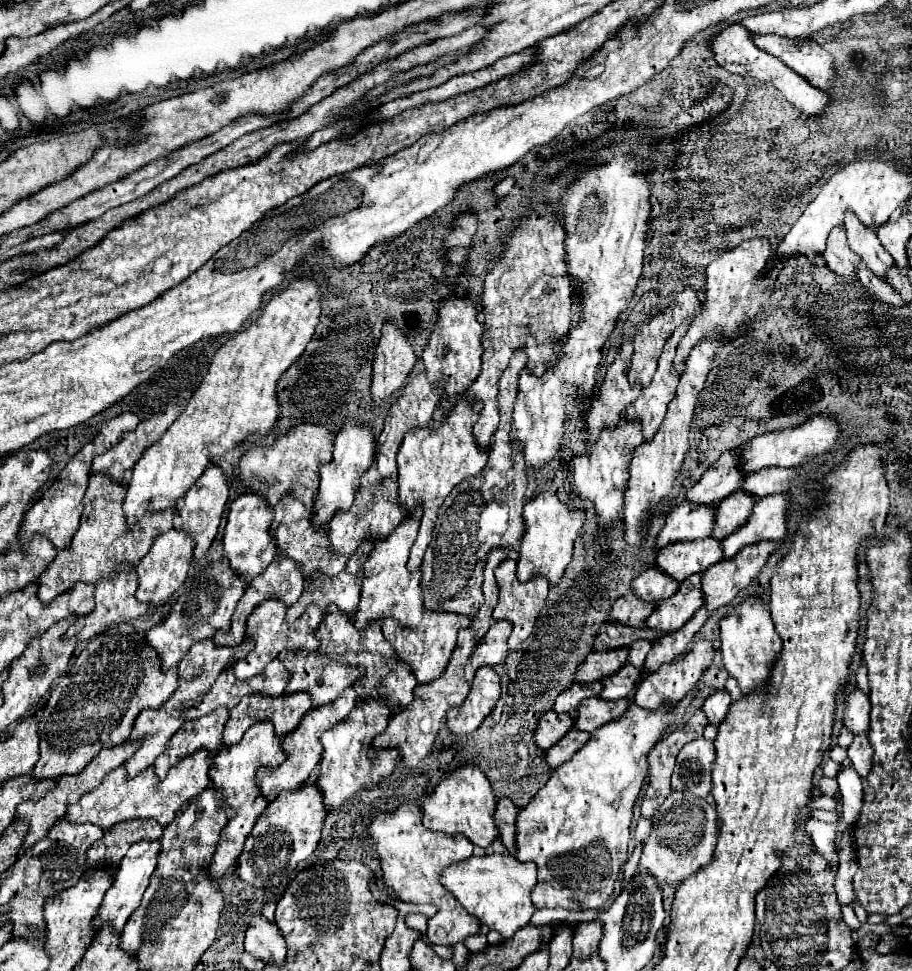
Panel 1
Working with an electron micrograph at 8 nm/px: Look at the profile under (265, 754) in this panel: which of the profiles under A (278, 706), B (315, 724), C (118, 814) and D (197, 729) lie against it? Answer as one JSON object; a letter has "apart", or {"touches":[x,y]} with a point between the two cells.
{"A":{"touches":[269,722]},"B":{"touches":[268,766]},"C":{"touches":[209,776]},"D":{"touches":[216,755]}}

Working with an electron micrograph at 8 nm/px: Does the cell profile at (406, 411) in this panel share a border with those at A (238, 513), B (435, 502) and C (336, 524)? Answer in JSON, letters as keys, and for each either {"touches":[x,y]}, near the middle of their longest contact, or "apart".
{"A":"apart","B":{"touches":[400,446]},"C":{"touches":[378,484]}}

